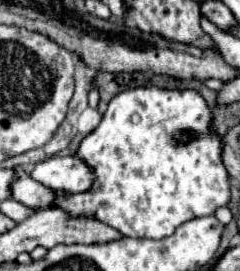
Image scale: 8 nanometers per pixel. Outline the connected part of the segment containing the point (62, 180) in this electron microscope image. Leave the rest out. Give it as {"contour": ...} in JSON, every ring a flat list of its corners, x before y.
{"contour":[[49,157,35,163,29,177,49,189,67,189,69,193,83,193,91,187,91,169,77,157]]}

